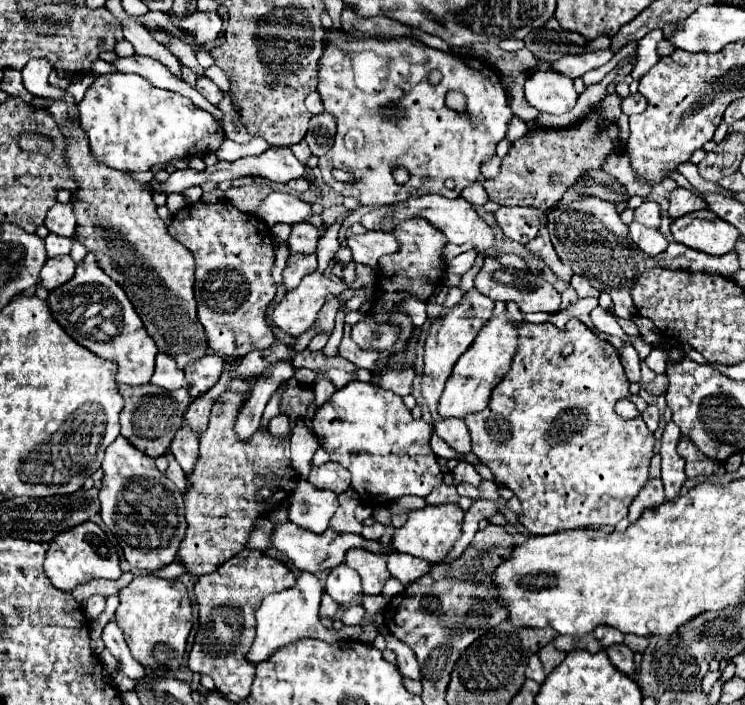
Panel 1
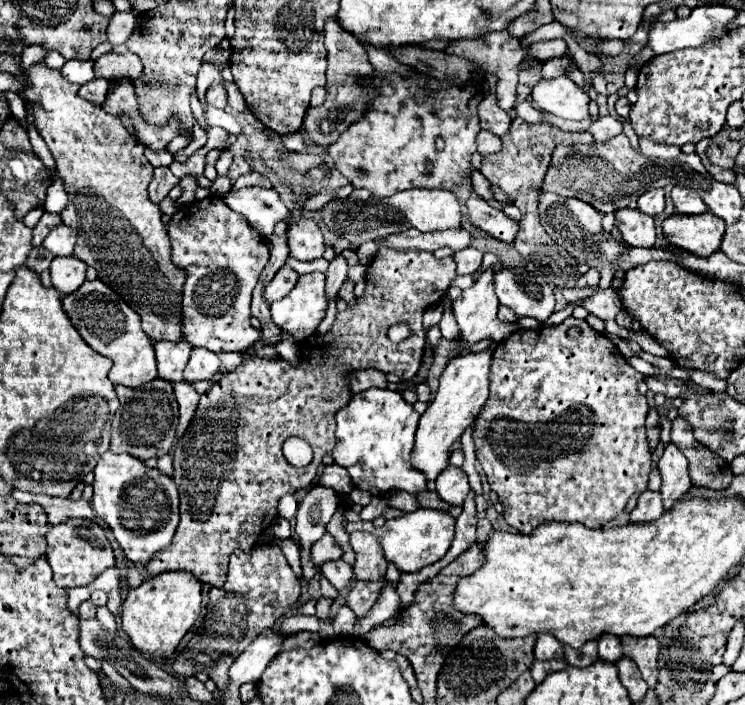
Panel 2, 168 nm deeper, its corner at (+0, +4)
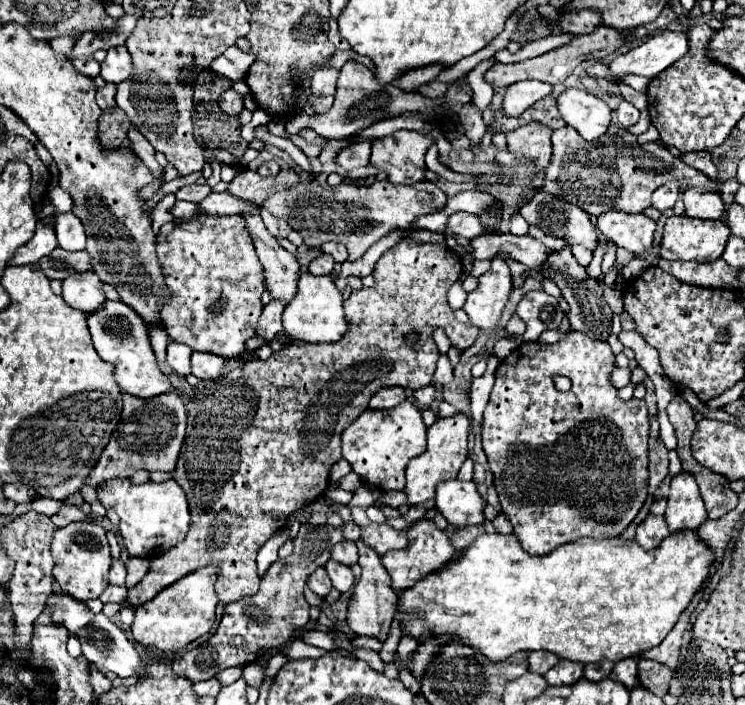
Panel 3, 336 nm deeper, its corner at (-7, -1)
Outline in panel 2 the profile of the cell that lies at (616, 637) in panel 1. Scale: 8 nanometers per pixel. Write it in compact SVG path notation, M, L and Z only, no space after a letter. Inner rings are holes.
M612 634L600 636L600 640L598 640L598 654L606 662L618 662L622 658L620 638L618 636L612 636Z

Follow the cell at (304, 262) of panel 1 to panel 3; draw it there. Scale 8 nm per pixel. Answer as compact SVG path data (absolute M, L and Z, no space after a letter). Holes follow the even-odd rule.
M271 301L263 309L263 313L261 313L259 321L257 321L257 327L255 327L257 337L261 337L263 343L269 343L271 339L275 339L275 337L279 337L283 333L283 325L281 325L283 309L285 309L285 305L275 305L275 301Z

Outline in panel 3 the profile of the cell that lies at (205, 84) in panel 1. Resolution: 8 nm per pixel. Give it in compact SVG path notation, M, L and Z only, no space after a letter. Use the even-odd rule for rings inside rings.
M229 89L229 91L225 91L225 93L219 97L219 107L221 107L227 115L239 115L239 113L243 111L243 97L241 97L237 91Z

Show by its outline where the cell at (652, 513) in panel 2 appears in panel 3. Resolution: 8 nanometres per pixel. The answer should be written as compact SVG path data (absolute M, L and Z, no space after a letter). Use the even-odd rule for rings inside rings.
M647 515L647 519L637 527L637 537L635 541L645 549L651 551L655 547L661 545L661 541L669 535L667 523L663 517L655 517L655 515Z

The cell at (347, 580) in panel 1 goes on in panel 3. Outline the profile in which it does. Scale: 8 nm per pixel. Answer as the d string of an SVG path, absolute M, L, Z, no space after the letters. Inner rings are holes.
M329 559L329 561L325 563L325 569L327 569L327 575L331 577L333 587L335 587L337 591L347 593L347 591L353 587L353 573L351 573L351 569L349 569L347 565Z

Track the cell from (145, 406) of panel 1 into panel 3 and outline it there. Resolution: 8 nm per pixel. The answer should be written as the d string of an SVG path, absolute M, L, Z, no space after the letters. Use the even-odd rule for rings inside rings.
M123 393L123 415L107 449L103 449L95 469L87 475L85 485L99 487L105 481L131 477L135 471L175 471L177 457L181 451L181 443L185 437L185 403L173 393L163 393L153 399L139 399Z

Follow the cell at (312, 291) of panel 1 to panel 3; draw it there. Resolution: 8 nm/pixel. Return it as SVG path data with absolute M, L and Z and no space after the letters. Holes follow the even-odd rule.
M303 273L299 279L299 293L283 311L283 329L291 339L307 343L335 343L347 333L347 319L343 311L343 295L331 277L315 277Z

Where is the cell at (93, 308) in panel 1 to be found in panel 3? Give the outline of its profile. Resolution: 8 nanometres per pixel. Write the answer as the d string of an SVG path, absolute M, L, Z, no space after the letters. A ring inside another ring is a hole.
M107 301L107 305L99 309L99 313L87 317L87 323L97 355L115 367L115 381L125 393L141 399L149 399L149 397L169 393L173 389L167 375L163 375L163 371L157 365L155 353L149 343L145 321L129 305L121 301Z

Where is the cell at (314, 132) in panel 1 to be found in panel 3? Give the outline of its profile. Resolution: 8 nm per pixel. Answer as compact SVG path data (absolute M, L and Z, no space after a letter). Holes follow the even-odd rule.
M349 61L349 63L343 65L341 75L337 79L337 93L335 93L333 107L323 115L307 115L305 111L299 111L295 115L293 123L297 127L295 129L297 133L303 131L303 129L311 129L311 131L315 131L317 135L321 135L325 139L345 139L351 133L355 133L355 131L359 131L363 127L369 127L375 121L385 119L385 117L393 119L397 115L403 115L405 111L421 111L421 113L431 115L431 117L435 117L435 115L437 117L447 117L447 115L455 115L461 109L461 105L465 105L469 101L471 101L469 93L465 89L457 87L457 85L449 87L449 91L437 101L427 99L417 91L403 93L395 85L379 85L375 81L373 71L369 71L367 67L363 67L363 65L355 63L355 61Z

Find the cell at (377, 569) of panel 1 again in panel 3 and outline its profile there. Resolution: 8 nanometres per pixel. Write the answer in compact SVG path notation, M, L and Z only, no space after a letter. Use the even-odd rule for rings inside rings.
M359 507L351 509L351 519L355 525L361 527L361 539L379 555L391 549L403 549L407 545L407 531L395 531L387 523L373 523Z

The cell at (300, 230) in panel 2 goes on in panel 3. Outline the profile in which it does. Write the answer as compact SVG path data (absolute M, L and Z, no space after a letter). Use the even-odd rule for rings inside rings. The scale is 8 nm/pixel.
M319 255L309 263L309 271L313 275L329 275L335 267L335 261L331 255Z

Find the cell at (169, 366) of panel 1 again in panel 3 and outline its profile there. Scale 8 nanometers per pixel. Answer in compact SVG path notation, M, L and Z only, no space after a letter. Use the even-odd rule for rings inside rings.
M175 341L169 343L169 347L167 347L167 363L169 363L179 375L183 375L183 377L191 373L189 357L191 357L191 347L179 345L179 343L175 343Z

